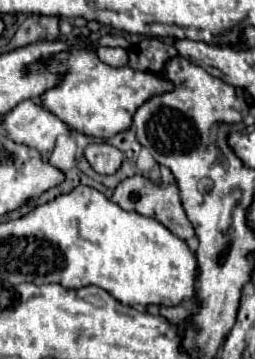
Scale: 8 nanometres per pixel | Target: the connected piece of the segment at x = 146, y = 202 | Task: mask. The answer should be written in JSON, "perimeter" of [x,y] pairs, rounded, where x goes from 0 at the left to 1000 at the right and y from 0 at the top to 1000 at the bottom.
{"perimeter":[[[514,490],[514,496],[490,496],[443,535],[443,552],[435,552],[451,568],[467,568],[482,585],[529,585],[537,596],[553,602],[584,602],[616,618],[631,618],[647,635],[663,635],[678,652],[694,652],[702,663],[718,669],[749,669],[765,663],[765,635],[749,624],[749,613],[733,607],[718,574],[710,574],[710,552],[702,552],[702,529],[694,529],[694,513],[663,513],[663,518],[639,518],[639,513],[608,513],[600,501],[584,501],[576,490]]]}

